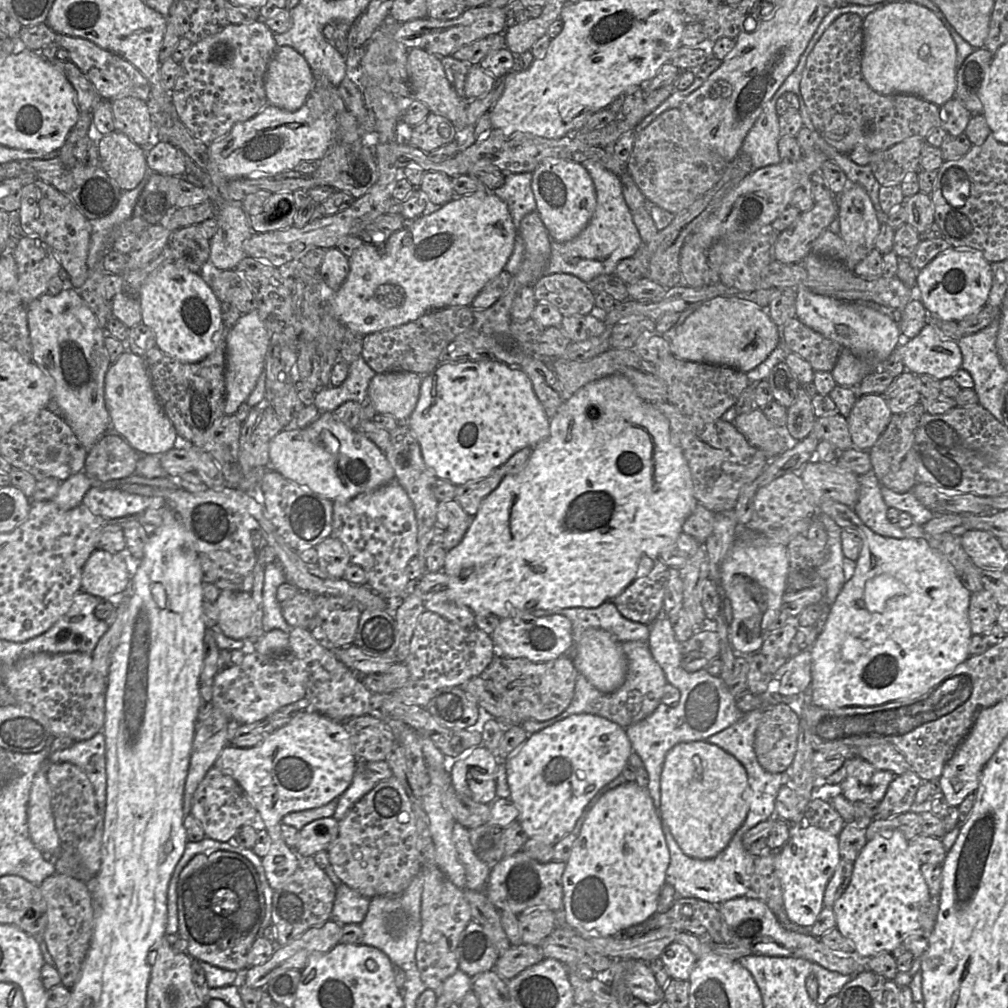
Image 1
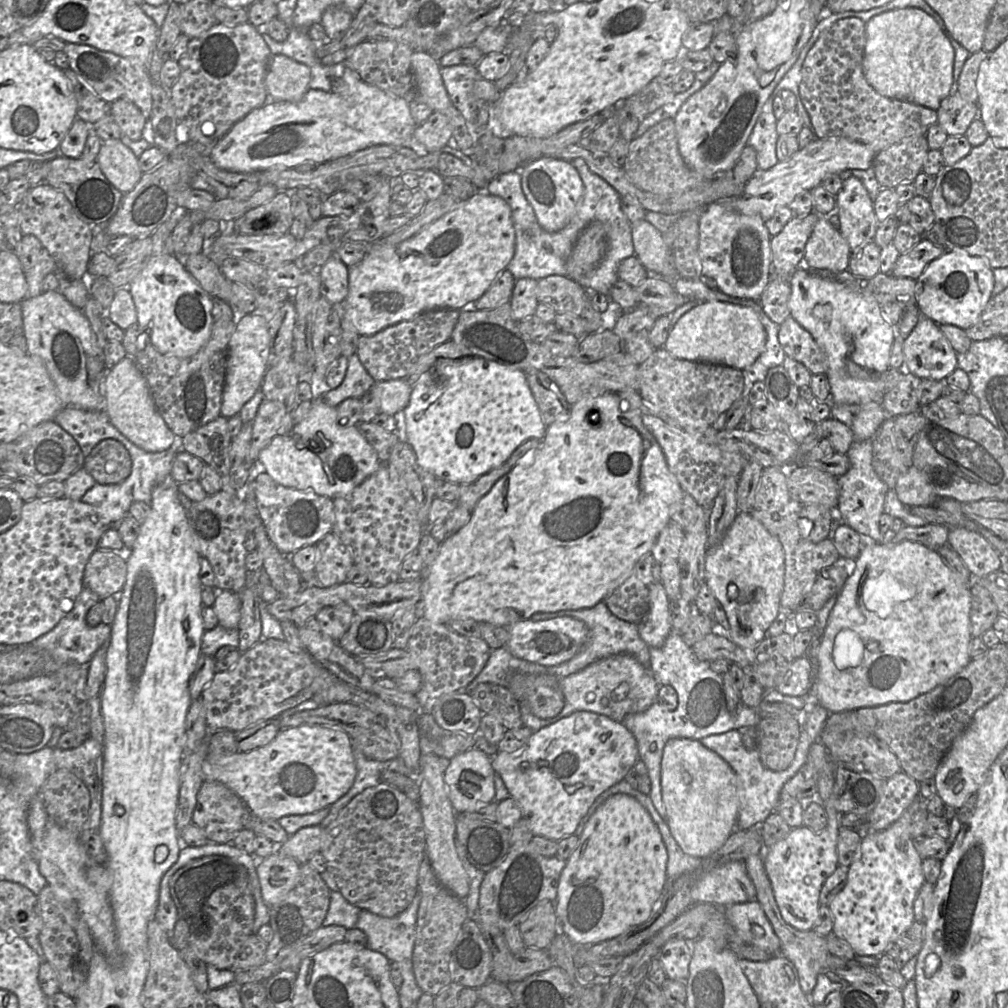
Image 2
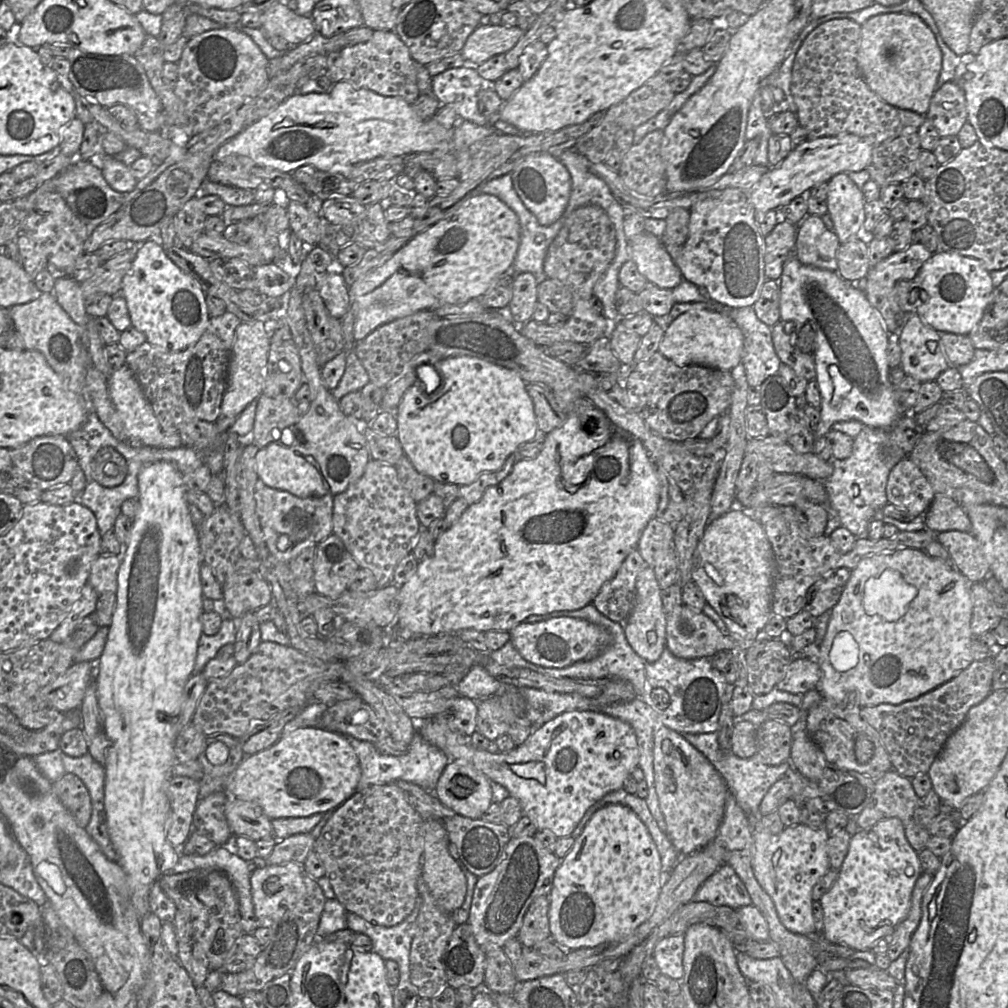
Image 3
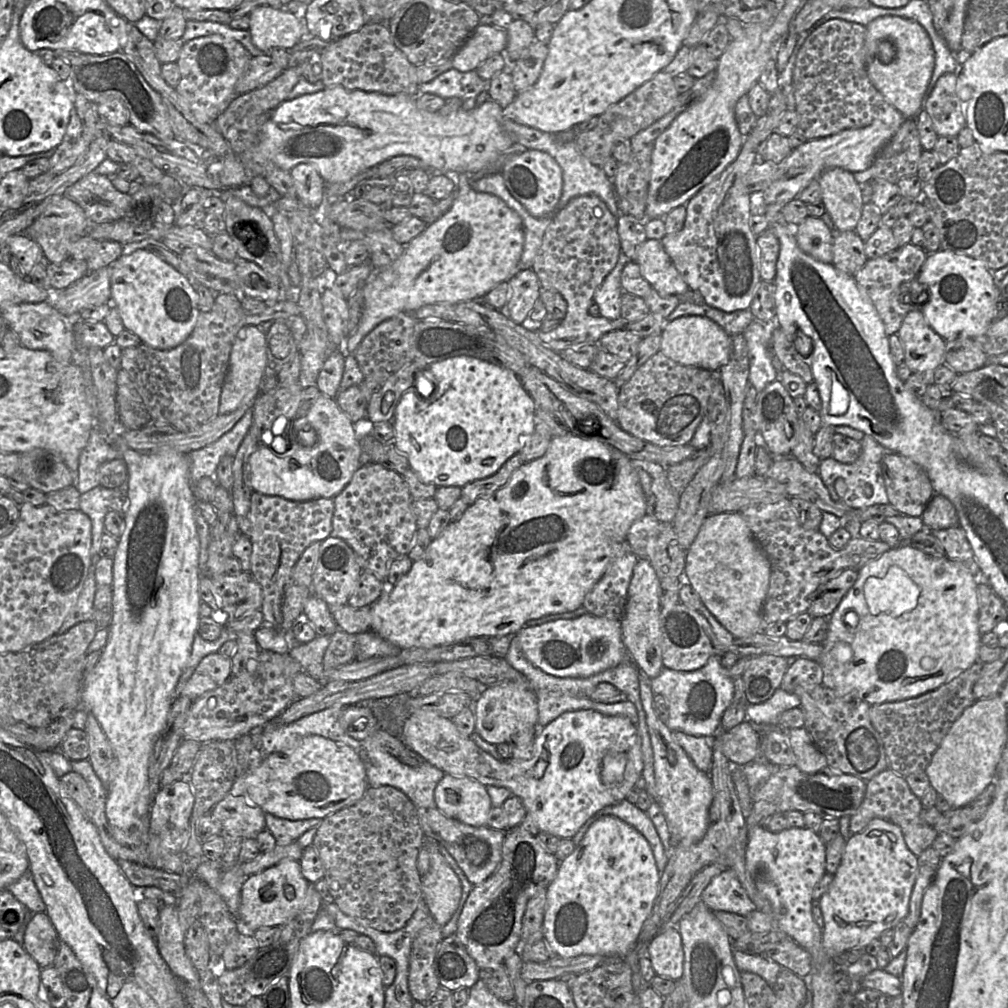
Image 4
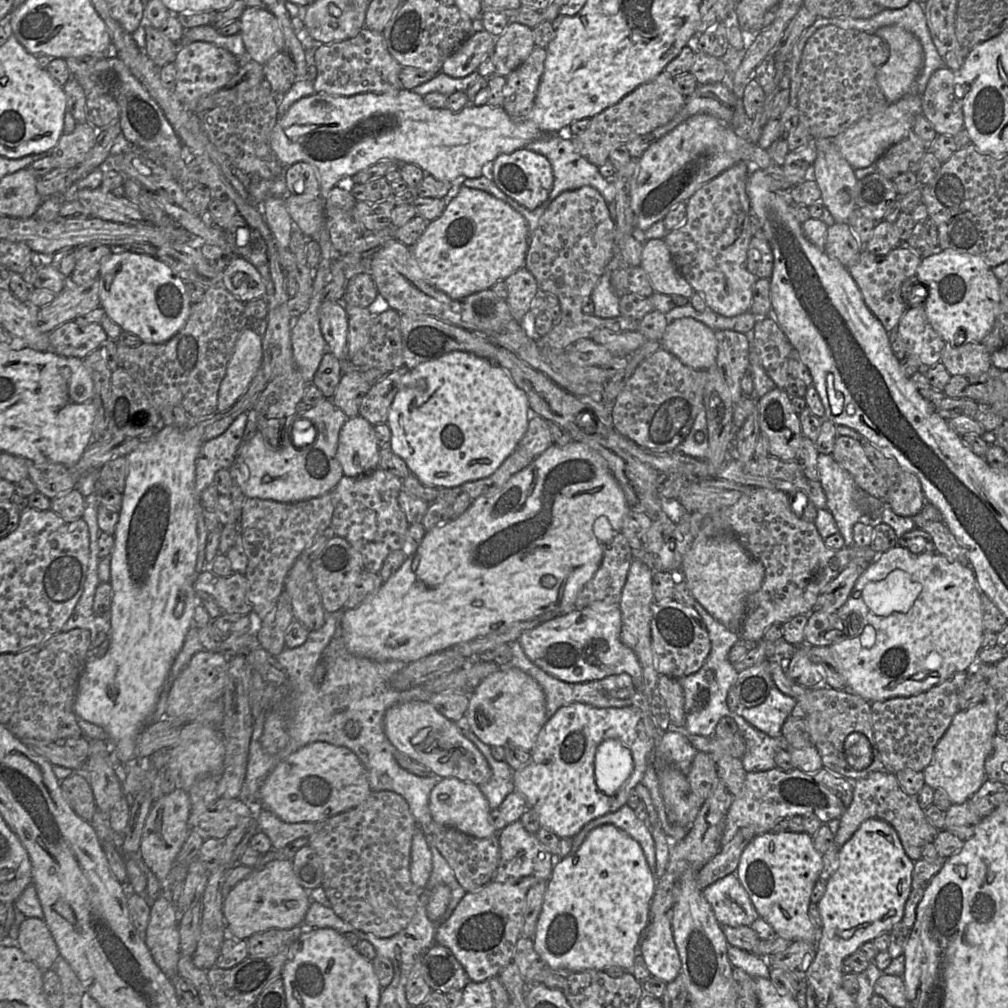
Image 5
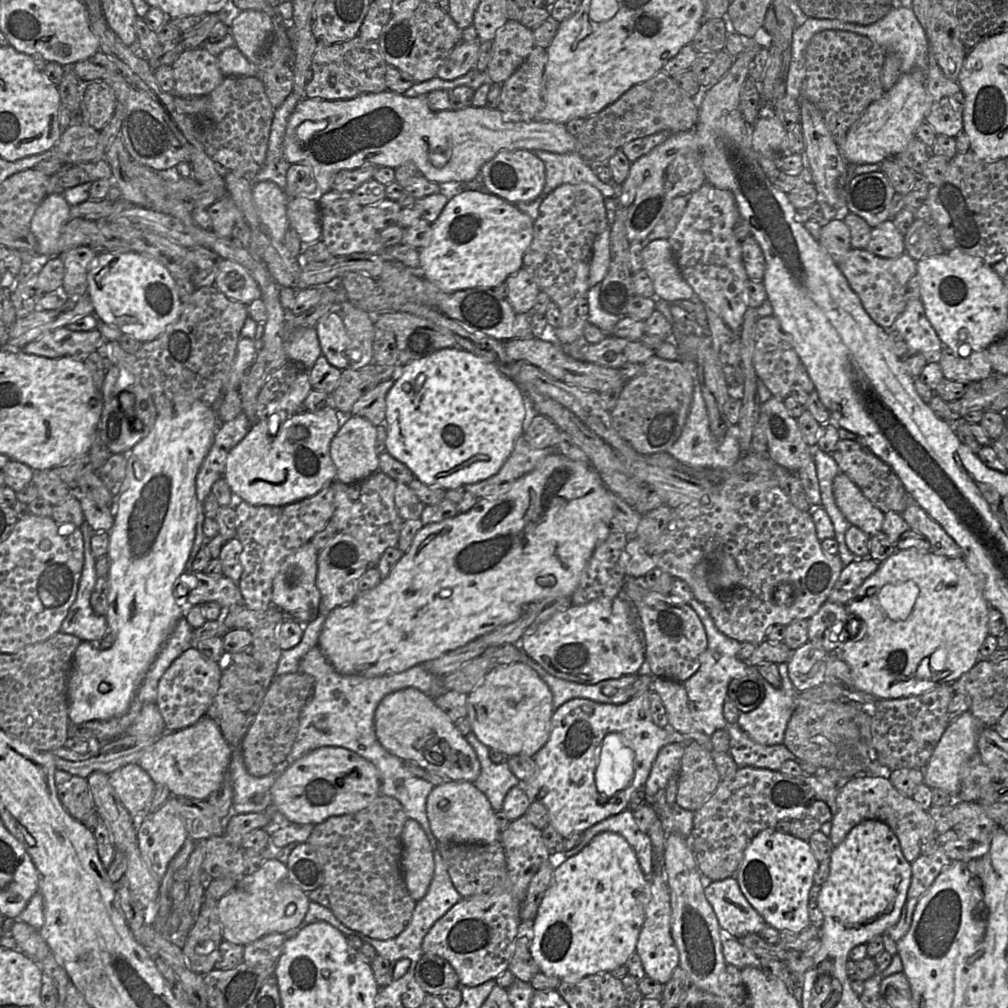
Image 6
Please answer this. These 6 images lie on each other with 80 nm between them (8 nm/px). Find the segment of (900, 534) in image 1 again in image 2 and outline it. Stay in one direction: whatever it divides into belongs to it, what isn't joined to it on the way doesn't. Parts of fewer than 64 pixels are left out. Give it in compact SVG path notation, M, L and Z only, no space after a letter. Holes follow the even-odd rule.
M873 438L855 440L848 452L849 468L845 474L837 477L839 495L835 507L835 519L878 543L887 543L896 533L888 530L886 534L879 529L879 519L884 513L884 500L888 486L878 477L872 467Z

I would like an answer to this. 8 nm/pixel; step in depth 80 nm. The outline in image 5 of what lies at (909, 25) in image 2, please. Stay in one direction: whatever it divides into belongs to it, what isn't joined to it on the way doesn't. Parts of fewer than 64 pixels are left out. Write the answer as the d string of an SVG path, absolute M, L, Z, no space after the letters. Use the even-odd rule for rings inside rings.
M896 25L881 27L875 35L886 41L889 47L889 58L876 73L877 83L887 102L894 103L906 95L915 94L915 81L924 62L923 48L918 38Z

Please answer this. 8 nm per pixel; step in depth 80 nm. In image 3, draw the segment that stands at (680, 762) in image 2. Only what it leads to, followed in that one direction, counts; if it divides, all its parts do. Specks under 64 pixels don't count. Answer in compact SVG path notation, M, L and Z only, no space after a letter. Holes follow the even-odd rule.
M665 726L654 734L654 783L666 821L666 835L681 855L689 855L713 842L723 819L728 787L711 762L679 732Z

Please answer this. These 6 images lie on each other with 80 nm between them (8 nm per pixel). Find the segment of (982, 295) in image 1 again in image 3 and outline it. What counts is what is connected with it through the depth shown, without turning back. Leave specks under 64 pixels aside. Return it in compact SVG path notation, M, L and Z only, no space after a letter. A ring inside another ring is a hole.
M952 252L934 253L923 264L923 266L919 270L918 274L916 275L916 277L911 280L911 288L914 288L915 285L916 285L915 289L919 290L919 295L920 295L920 298L918 298L917 301L915 302L915 305L919 306L916 309L916 314L918 314L920 316L922 321L926 325L935 329L937 332L950 332L950 333L960 334L960 335L968 335L978 325L978 323L982 319L985 311L990 306L990 304L993 300L994 290L995 290L995 288L993 287L991 276L990 276L990 271L988 271L987 269L985 269L983 267L983 264L981 261L971 258L971 257L963 256L963 255L960 255L957 253L952 253Z

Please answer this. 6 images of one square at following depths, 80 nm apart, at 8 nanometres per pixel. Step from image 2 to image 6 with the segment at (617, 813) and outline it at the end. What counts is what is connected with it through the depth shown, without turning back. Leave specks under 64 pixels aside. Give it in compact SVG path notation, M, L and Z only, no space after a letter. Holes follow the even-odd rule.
M606 831L597 834L578 854L563 861L553 871L550 885L544 894L532 926L530 953L540 972L547 976L557 977L561 981L575 982L585 976L611 972L619 966L626 965L628 958L636 949L637 939L645 920L645 909L650 899L650 879L643 874L635 851L627 840L614 832Z

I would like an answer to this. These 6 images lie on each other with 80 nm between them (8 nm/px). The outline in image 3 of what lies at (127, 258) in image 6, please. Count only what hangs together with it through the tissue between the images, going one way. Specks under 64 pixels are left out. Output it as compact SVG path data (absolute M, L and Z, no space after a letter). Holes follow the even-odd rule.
M159 237L149 238L140 245L130 270L122 280L120 294L126 300L131 325L144 333L148 343L164 352L182 351L195 344L211 318L206 309L206 294L194 278L184 273L166 255Z

